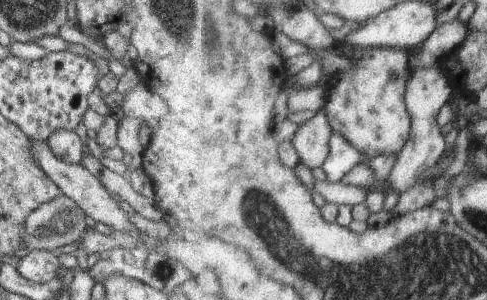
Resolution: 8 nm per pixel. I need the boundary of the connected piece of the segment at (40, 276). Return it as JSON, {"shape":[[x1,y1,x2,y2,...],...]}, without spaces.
{"shape":[[49,249,32,250,20,258,16,271,24,278,37,284,56,279,58,275,58,258]]}

